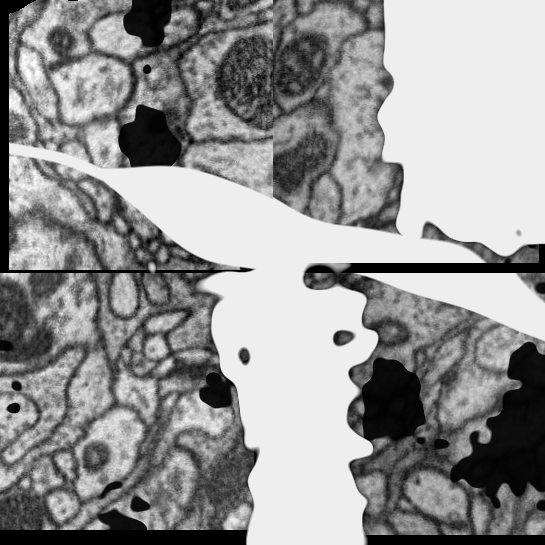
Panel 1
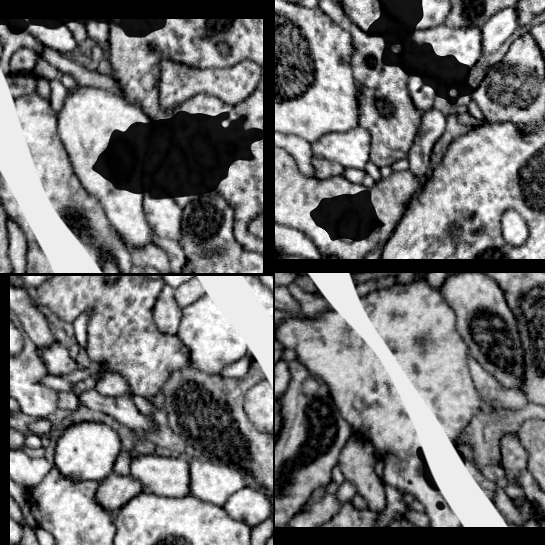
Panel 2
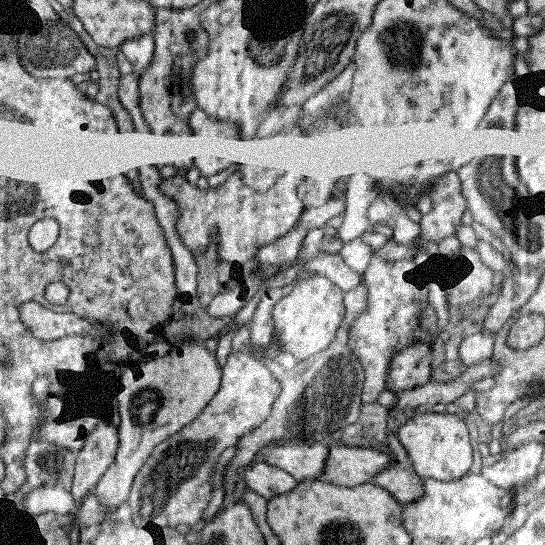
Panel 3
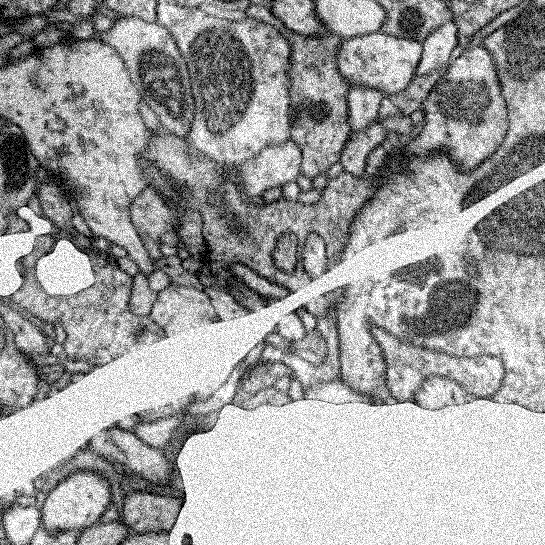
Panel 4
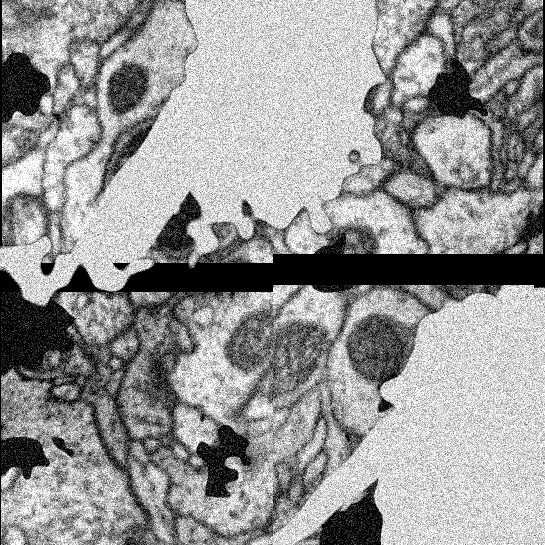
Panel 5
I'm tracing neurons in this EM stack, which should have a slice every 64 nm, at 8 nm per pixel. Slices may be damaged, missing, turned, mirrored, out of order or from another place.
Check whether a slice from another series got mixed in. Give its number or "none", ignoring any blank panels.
none

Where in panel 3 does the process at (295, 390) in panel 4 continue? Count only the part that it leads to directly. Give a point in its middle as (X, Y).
(225, 343)

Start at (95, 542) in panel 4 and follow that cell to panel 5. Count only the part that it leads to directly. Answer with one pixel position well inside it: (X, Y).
(412, 191)

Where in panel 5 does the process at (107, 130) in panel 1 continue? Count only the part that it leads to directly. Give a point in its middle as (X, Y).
(125, 347)

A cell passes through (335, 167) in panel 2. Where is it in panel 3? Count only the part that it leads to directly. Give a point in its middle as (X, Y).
(256, 176)

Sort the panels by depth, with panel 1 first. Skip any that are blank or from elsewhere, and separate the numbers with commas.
1, 4, 2, 3, 5

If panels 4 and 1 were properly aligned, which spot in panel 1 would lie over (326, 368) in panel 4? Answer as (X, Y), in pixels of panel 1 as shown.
(127, 387)

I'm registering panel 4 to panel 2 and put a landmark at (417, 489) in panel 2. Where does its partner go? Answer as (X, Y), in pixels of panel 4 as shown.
(119, 236)

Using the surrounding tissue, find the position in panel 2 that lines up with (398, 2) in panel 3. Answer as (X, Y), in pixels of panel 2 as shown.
(435, 301)

